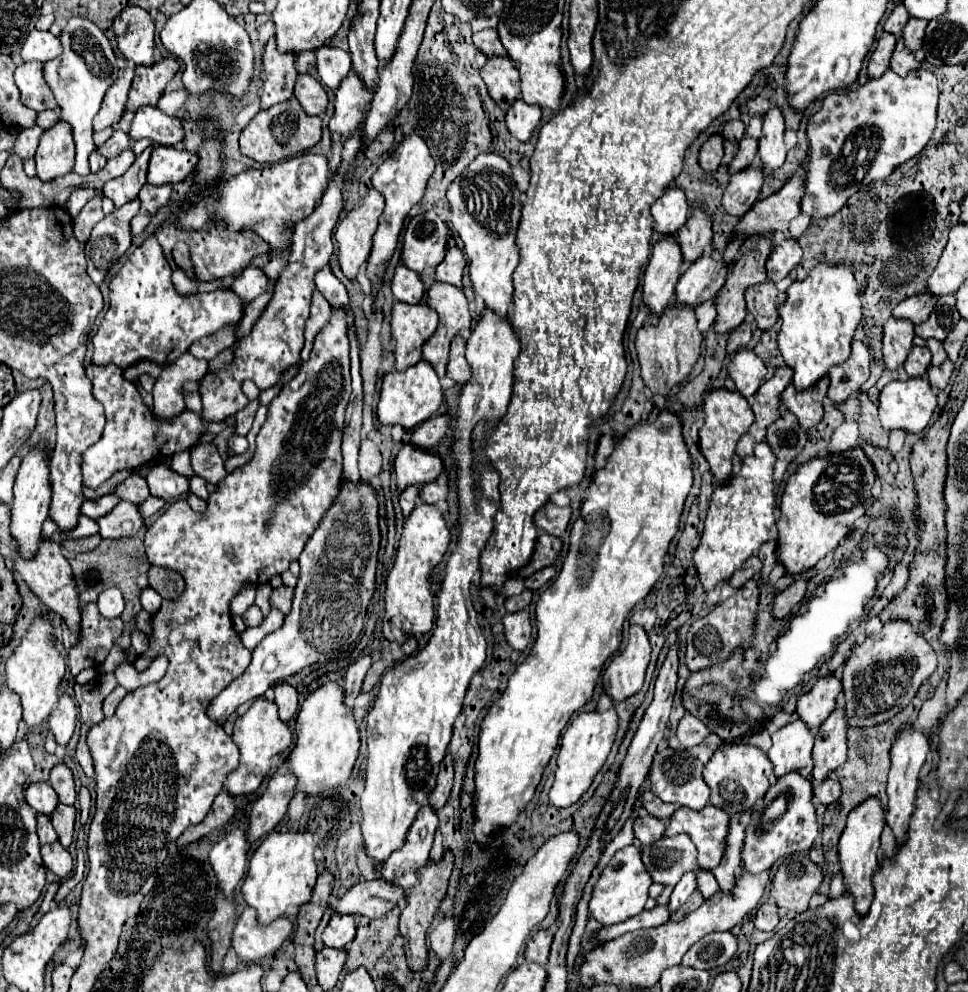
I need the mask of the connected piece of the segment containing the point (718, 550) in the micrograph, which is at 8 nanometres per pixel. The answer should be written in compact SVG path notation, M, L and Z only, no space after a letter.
M768 442L754 444L754 454L742 460L738 474L726 486L714 490L710 510L704 522L702 542L694 552L694 562L698 568L700 582L706 590L712 590L718 582L728 580L758 548L770 538L770 528L774 526L774 462L776 456Z

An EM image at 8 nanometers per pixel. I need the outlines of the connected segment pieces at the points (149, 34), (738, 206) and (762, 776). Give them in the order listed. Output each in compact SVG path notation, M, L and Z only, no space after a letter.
M140 6L124 8L114 20L112 30L116 48L134 64L154 64L154 20Z
M758 162L748 166L748 170L744 172L736 172L730 178L728 188L724 190L724 196L722 196L724 210L730 216L742 218L756 204L762 182L764 182L764 172Z
M750 744L722 746L720 750L714 752L710 762L704 766L702 774L704 782L710 788L710 804L732 816L754 808L754 804L768 792L772 762L760 748Z

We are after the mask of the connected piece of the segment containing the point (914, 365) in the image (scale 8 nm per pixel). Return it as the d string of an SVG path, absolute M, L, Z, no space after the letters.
M914 346L904 362L904 370L908 376L926 376L926 370L930 366L930 350L924 346Z

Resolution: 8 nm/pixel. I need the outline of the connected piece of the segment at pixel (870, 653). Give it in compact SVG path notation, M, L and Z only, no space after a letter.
M890 620L878 634L866 636L852 648L844 664L844 698L848 726L876 726L896 716L916 696L922 682L936 670L936 652L930 644L912 630L906 620Z

